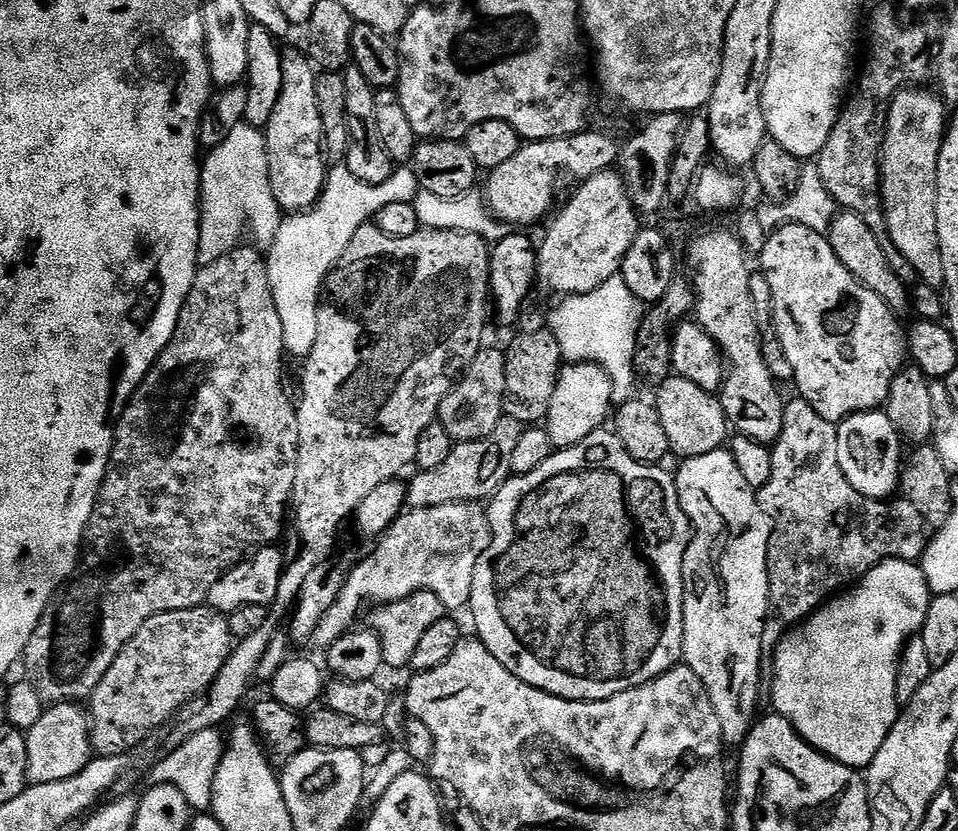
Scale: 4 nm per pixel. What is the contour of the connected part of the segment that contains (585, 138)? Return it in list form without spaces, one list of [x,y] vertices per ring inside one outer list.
[[[585,130],[557,140],[525,143],[510,162],[502,162],[502,166],[491,169],[487,173],[486,187],[488,212],[509,226],[536,224],[552,207],[557,207],[556,195],[567,180],[583,182],[594,174],[609,171],[619,161],[621,145],[616,145],[615,138],[604,132],[592,131]]]

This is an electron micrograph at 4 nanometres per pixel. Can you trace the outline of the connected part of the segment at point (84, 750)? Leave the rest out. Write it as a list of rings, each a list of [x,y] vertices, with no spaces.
[[[79,703],[53,704],[45,707],[42,718],[27,729],[26,754],[28,778],[32,784],[62,782],[62,778],[74,778],[94,759],[90,716]]]

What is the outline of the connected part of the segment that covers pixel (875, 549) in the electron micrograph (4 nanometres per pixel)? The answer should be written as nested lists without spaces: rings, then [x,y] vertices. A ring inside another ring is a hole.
[[[799,398],[789,399],[784,405],[782,434],[770,448],[773,476],[758,490],[762,510],[774,514],[768,547],[770,615],[764,626],[764,654],[768,658],[775,657],[780,639],[789,628],[801,620],[807,620],[821,604],[837,595],[845,586],[860,581],[871,568],[884,560],[919,561],[928,547],[929,525],[910,501],[903,498],[875,500],[858,494],[858,490],[850,486],[838,462],[836,430],[837,425],[822,418],[822,414],[818,414],[810,402]]]

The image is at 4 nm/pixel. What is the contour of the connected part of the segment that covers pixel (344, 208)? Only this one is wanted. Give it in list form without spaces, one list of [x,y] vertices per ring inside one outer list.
[[[336,166],[327,173],[324,192],[317,204],[281,221],[266,259],[274,304],[283,320],[284,348],[291,357],[294,355],[298,360],[306,358],[314,348],[324,283],[333,268],[348,256],[354,234],[358,234],[364,224],[373,223],[382,206],[390,206],[390,202],[413,203],[421,191],[416,173],[408,166],[397,167],[392,176],[381,184],[362,182],[362,178],[354,178],[346,166]]]

